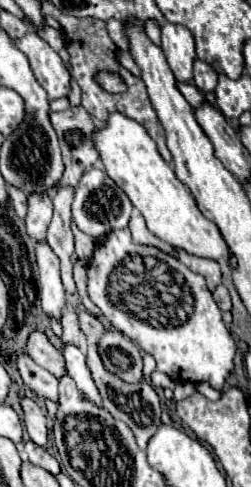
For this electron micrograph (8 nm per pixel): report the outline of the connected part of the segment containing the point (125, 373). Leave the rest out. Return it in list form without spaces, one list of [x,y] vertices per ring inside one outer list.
[[[106,331],[100,339],[100,355],[104,365],[126,383],[142,381],[142,353],[134,341],[120,331]]]

